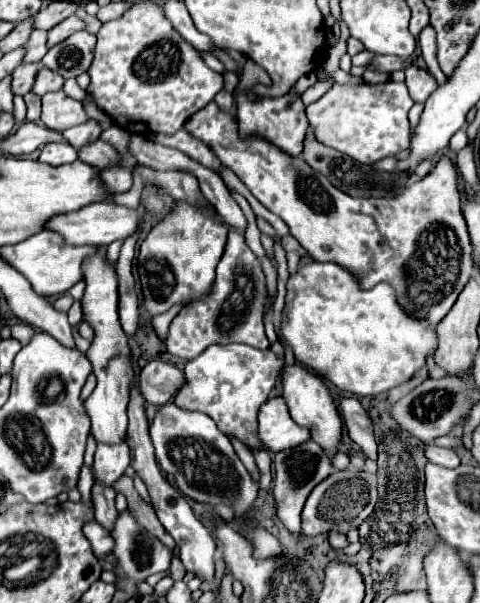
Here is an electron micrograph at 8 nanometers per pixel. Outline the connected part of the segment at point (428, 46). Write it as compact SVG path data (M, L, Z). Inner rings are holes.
M427 26L421 36L419 36L419 46L421 46L421 52L423 52L423 58L427 62L427 68L429 72L435 76L435 80L439 85L444 84L447 80L447 76L439 68L437 60L435 60L435 30L431 26Z

